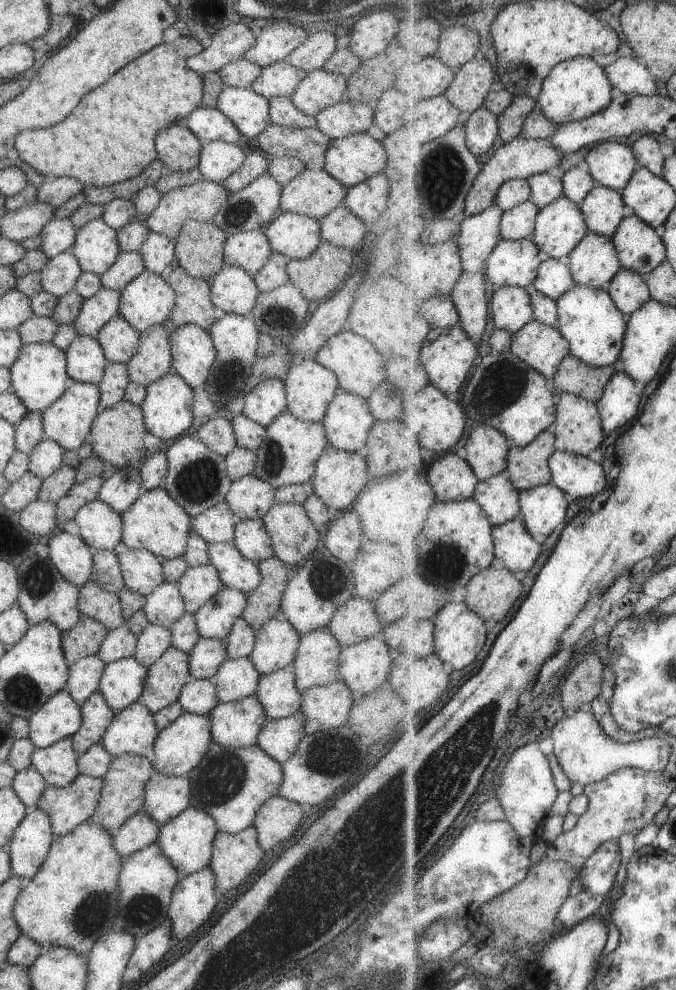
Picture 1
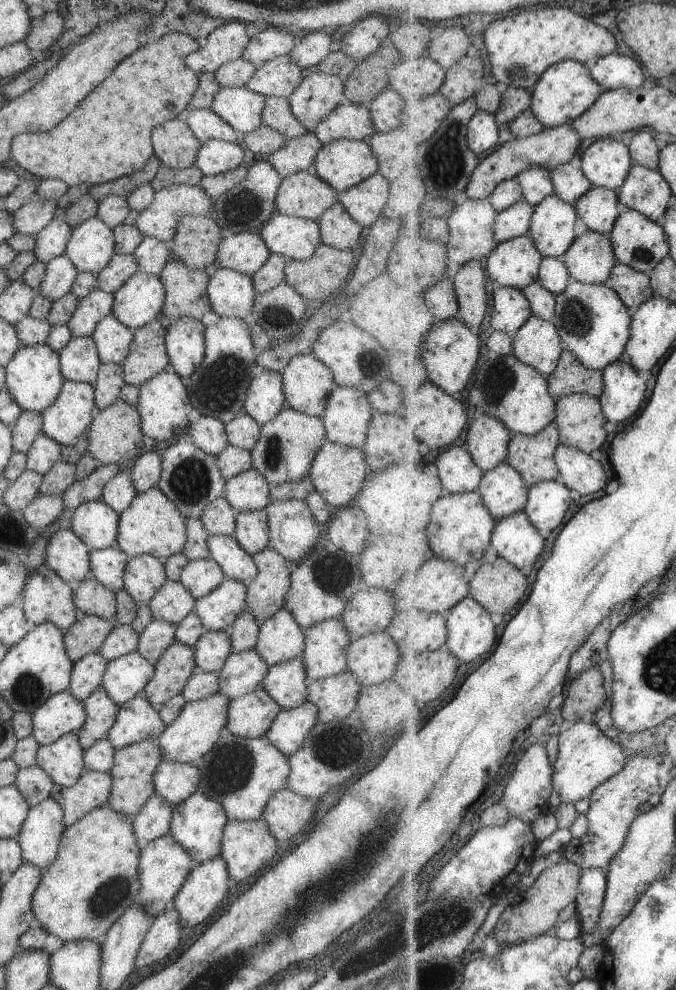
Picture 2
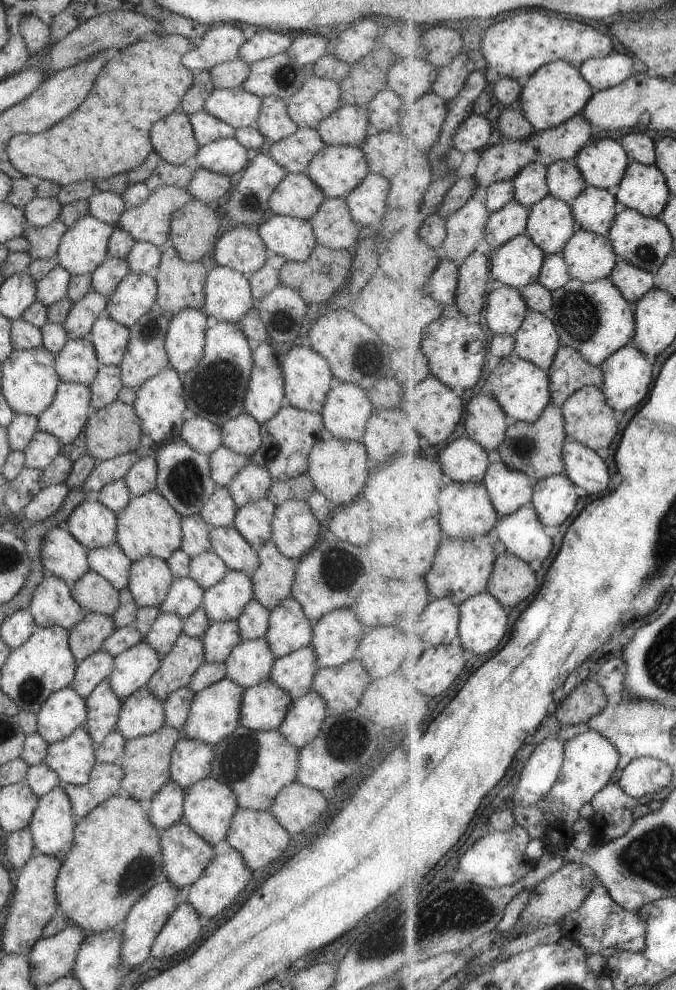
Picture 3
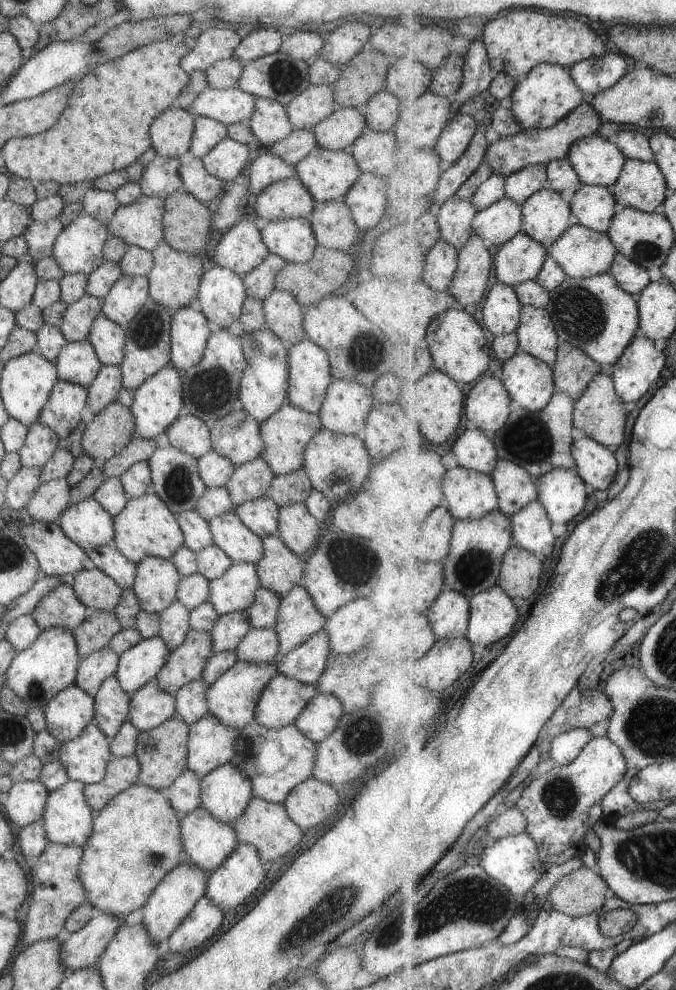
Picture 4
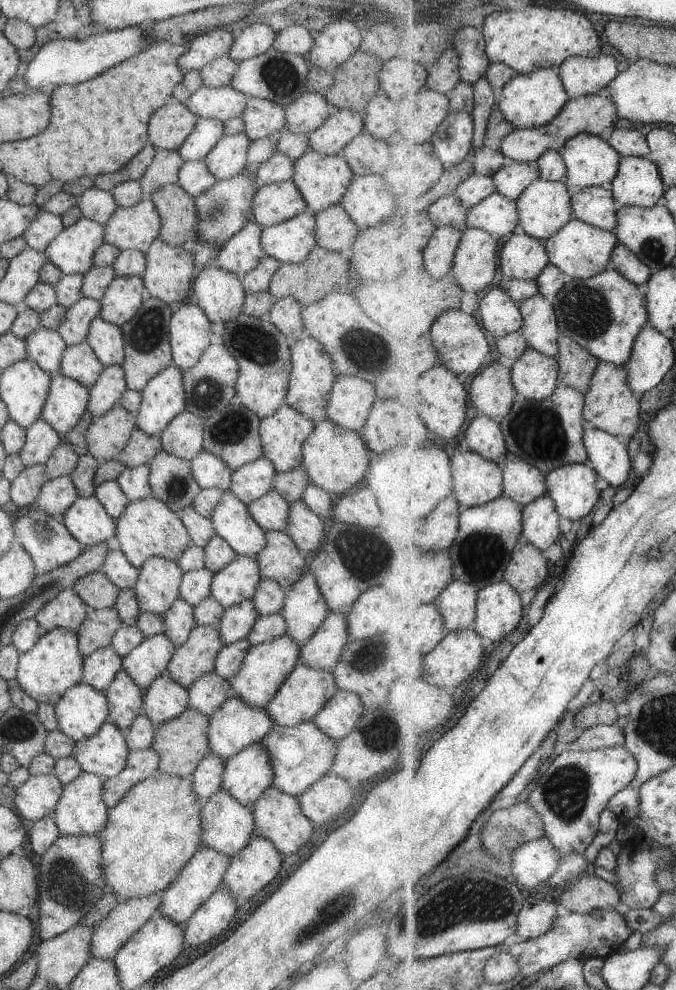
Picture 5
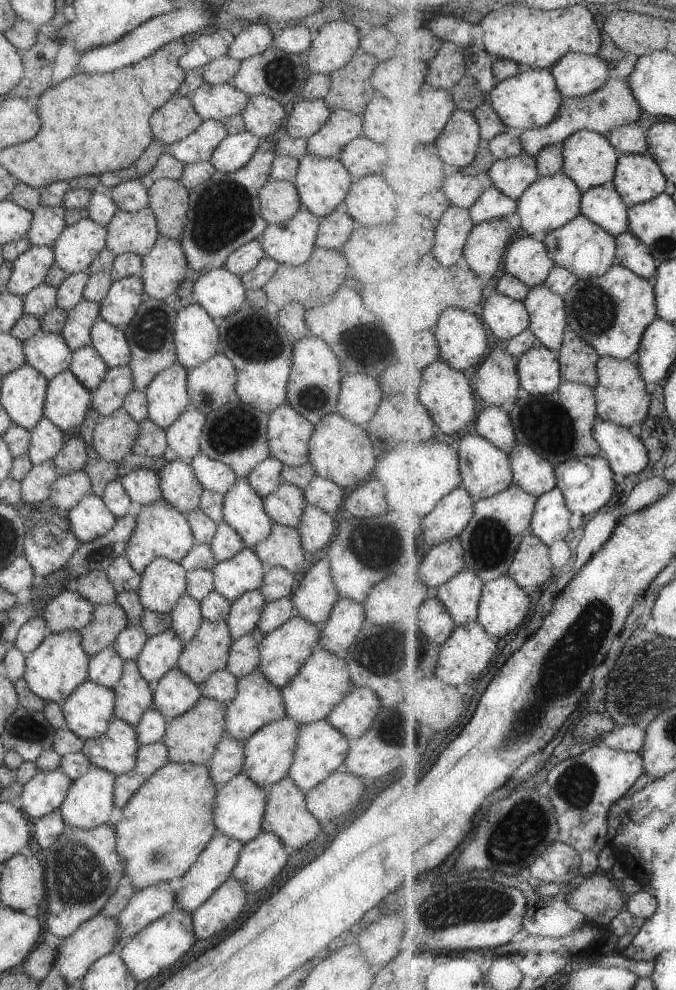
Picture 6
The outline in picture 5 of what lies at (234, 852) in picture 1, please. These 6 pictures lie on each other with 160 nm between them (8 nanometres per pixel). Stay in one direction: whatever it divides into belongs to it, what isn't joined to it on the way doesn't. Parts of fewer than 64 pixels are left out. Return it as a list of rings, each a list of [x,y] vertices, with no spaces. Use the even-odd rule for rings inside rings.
[[[269,785],[263,790],[259,798],[252,802],[250,809],[254,822],[253,836],[267,839],[279,851],[281,856],[293,854],[297,848],[301,848],[309,840],[309,836],[313,832],[313,826],[315,826],[301,814],[296,797],[282,793],[273,785]]]

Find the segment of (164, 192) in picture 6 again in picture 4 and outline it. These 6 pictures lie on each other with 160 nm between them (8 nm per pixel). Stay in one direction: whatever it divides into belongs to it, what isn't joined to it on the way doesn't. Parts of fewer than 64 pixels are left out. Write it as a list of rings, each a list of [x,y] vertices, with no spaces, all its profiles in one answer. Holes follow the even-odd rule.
[[[183,190],[163,199],[162,241],[176,251],[201,250],[210,234],[210,211]]]

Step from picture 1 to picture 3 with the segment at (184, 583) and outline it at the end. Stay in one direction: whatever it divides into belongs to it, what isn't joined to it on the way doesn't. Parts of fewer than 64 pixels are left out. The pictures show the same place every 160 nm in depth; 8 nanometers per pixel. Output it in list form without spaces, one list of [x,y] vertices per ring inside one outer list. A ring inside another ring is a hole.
[[[205,551],[190,559],[187,577],[205,590],[215,584],[227,571],[227,567],[216,554]]]

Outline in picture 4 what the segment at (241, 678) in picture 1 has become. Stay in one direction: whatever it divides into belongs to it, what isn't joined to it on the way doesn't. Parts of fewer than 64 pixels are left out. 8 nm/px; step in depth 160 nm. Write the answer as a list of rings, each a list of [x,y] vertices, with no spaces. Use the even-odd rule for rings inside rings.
[[[251,628],[234,648],[237,661],[263,664],[278,658],[278,638],[274,628]]]

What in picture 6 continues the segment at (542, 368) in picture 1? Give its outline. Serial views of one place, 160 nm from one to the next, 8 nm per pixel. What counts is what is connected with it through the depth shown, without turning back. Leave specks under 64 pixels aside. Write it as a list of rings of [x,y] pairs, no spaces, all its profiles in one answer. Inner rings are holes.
[[[545,283],[530,290],[524,303],[530,312],[530,330],[541,345],[560,351],[566,341],[567,304]]]

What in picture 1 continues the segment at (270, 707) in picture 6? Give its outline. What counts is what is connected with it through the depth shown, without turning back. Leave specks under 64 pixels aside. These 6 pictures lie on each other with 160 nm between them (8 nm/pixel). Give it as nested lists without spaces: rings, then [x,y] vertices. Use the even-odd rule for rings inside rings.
[[[154,770],[144,786],[143,809],[163,826],[188,806],[190,793],[186,775],[167,776]]]

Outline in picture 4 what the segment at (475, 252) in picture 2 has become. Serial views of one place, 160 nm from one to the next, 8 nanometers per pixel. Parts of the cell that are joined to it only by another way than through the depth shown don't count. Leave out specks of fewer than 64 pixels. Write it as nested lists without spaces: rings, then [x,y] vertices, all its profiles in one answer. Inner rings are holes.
[[[459,195],[449,197],[435,210],[442,238],[461,250],[468,238],[475,234],[472,222],[477,211],[471,200]]]

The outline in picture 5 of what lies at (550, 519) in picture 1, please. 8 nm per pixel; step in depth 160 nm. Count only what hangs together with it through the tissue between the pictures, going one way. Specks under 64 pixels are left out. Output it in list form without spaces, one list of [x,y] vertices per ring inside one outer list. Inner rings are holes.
[[[590,463],[565,465],[547,475],[547,494],[554,498],[563,518],[581,520],[594,512],[601,498],[597,480],[599,474]]]

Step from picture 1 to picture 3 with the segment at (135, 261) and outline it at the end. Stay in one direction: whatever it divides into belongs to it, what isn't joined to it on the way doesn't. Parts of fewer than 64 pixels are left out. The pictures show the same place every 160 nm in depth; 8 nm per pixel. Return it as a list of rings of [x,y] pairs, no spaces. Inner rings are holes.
[[[107,257],[91,272],[90,290],[108,297],[119,281],[129,272],[124,259]]]

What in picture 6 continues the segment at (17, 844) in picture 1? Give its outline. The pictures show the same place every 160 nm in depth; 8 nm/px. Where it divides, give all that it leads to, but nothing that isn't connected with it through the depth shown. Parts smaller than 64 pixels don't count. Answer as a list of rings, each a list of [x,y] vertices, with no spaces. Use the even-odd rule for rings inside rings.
[[[91,767],[87,772],[71,781],[71,786],[69,786],[63,801],[57,808],[64,826],[77,829],[91,829],[112,821],[116,814],[112,798],[115,778],[116,776],[109,774],[105,770]]]

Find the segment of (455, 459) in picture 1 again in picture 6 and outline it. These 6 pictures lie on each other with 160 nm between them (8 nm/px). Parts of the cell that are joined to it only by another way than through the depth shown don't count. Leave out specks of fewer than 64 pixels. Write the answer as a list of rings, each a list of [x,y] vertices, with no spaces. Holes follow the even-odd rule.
[[[489,406],[480,412],[479,418],[476,419],[474,431],[487,438],[487,442],[493,442],[499,450],[511,454],[517,444],[515,428],[511,414],[507,408],[501,406]]]

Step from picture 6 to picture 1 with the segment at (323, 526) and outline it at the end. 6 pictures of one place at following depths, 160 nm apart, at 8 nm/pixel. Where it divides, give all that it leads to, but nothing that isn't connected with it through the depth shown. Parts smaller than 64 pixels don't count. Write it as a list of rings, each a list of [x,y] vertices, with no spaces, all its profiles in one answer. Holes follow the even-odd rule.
[[[273,503],[262,520],[272,555],[294,569],[315,548],[321,531],[297,503]]]

